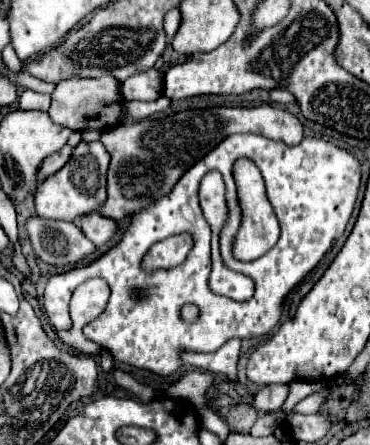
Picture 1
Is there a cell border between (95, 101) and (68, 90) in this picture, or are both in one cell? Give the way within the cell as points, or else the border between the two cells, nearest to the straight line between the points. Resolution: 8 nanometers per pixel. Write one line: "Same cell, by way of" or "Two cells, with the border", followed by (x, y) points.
Same cell, by way of (79, 97)

